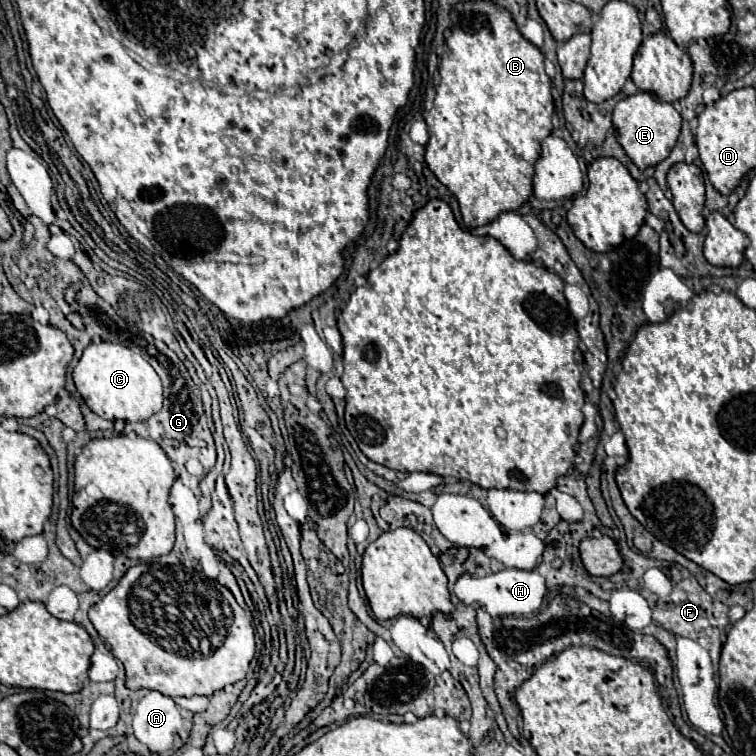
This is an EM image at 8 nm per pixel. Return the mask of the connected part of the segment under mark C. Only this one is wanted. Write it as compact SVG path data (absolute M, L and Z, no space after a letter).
M92 343L72 371L84 403L102 419L144 421L162 409L162 383L148 361L116 343Z

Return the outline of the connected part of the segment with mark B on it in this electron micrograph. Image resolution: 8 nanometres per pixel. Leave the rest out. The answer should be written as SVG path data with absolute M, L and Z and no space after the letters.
M466 1L466 3L454 5L450 15L452 15L452 21L454 21L452 35L446 41L446 51L440 57L440 65L438 65L442 79L440 79L440 85L436 87L434 107L426 115L426 125L428 125L428 131L430 131L430 141L426 143L426 163L428 163L430 171L438 177L438 181L442 185L446 185L450 193L456 195L456 199L460 203L460 211L462 211L462 221L468 229L472 229L472 227L492 223L504 211L516 211L532 195L532 169L534 169L534 163L540 157L540 143L544 141L544 137L548 137L552 133L554 101L552 101L552 93L550 93L550 77L544 71L542 51L520 35L520 31L516 29L516 25L514 25L508 11L500 9L498 5L486 3L486 1Z

